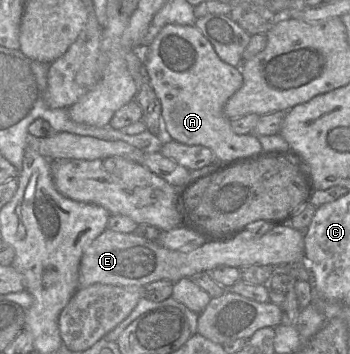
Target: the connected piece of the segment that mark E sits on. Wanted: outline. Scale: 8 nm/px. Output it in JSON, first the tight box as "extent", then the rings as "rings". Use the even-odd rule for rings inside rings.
{"extent":[79,224,304,288],"rings":[[[261,224],[261,228],[255,229],[255,236],[252,238],[236,238],[224,243],[205,243],[190,251],[169,250],[156,241],[147,240],[134,233],[119,233],[106,229],[87,246],[82,255],[79,268],[79,288],[86,288],[94,284],[145,287],[149,283],[158,280],[168,280],[176,283],[182,278],[190,278],[196,273],[208,272],[219,266],[241,268],[252,265],[279,266],[303,264],[304,255],[304,231],[295,229],[290,224],[275,227],[271,230],[265,224]]]}

